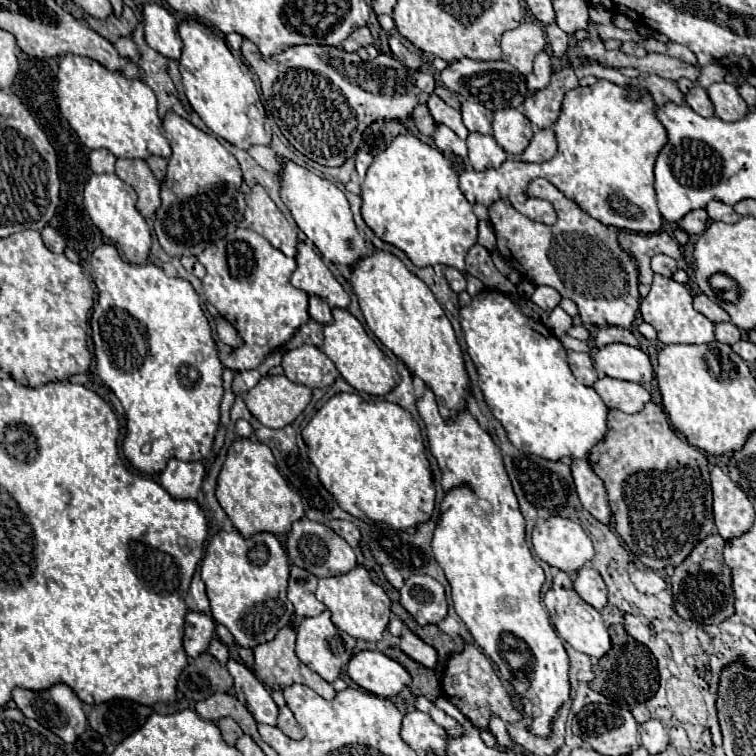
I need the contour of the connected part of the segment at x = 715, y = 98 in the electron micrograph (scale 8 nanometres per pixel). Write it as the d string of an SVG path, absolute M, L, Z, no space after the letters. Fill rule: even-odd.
M715 82L707 88L707 94L715 106L715 116L719 116L725 122L737 122L749 110L733 84Z

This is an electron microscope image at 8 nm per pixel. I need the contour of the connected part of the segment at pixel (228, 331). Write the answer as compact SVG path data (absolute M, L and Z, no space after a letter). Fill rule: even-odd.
M221 316L215 318L215 330L217 330L217 336L223 344L227 344L231 348L237 348L241 344L241 338L239 338L237 330L225 318L221 318Z

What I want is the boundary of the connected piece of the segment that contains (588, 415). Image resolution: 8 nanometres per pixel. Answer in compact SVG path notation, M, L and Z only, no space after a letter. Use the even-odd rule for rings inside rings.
M483 290L473 296L473 302L467 308L461 308L459 322L465 334L469 356L479 372L479 388L483 390L489 410L503 424L511 444L523 452L547 460L559 460L563 456L587 460L593 444L597 444L607 432L607 406L593 388L583 386L571 374L567 366L567 354L549 328L527 318L509 296L495 290Z

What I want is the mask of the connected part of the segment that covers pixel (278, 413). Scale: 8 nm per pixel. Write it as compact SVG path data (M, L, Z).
M265 376L245 394L249 412L267 428L285 428L309 404L311 388L293 384L287 376Z

